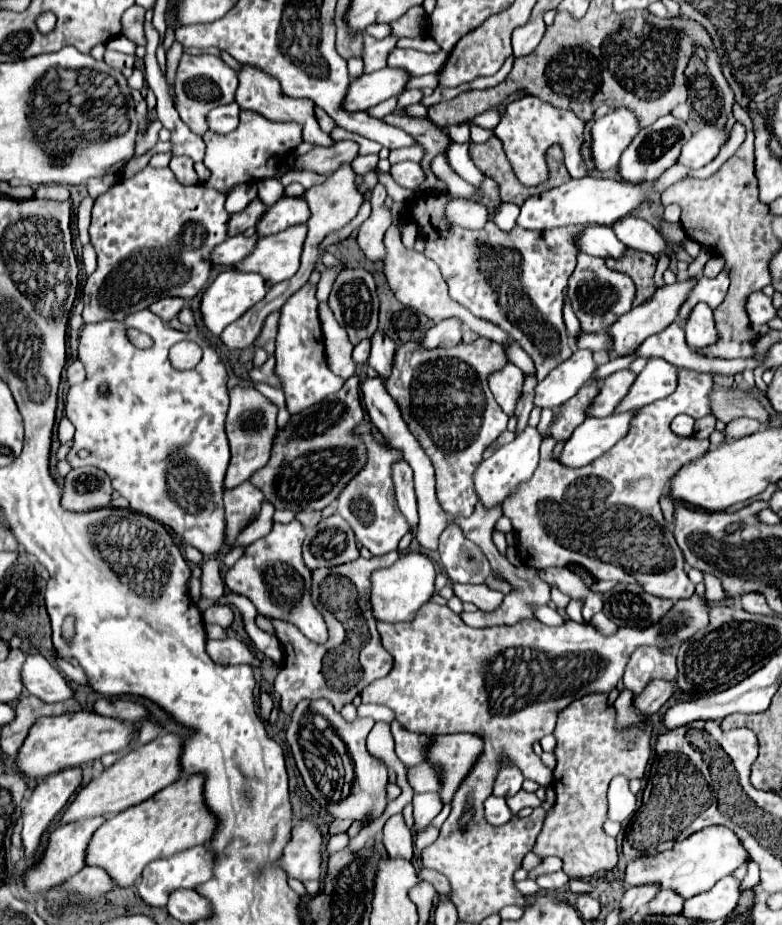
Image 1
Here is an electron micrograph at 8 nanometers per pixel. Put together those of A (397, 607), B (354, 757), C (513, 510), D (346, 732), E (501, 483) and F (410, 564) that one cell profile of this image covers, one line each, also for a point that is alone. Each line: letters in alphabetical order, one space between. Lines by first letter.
A F
B D
C
E

